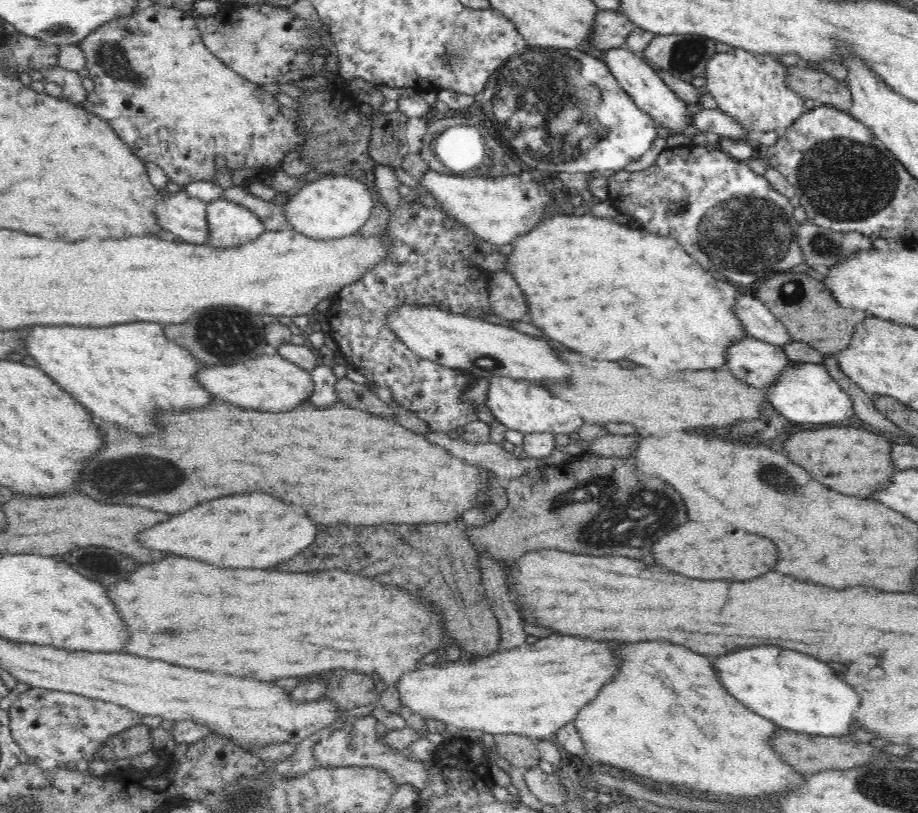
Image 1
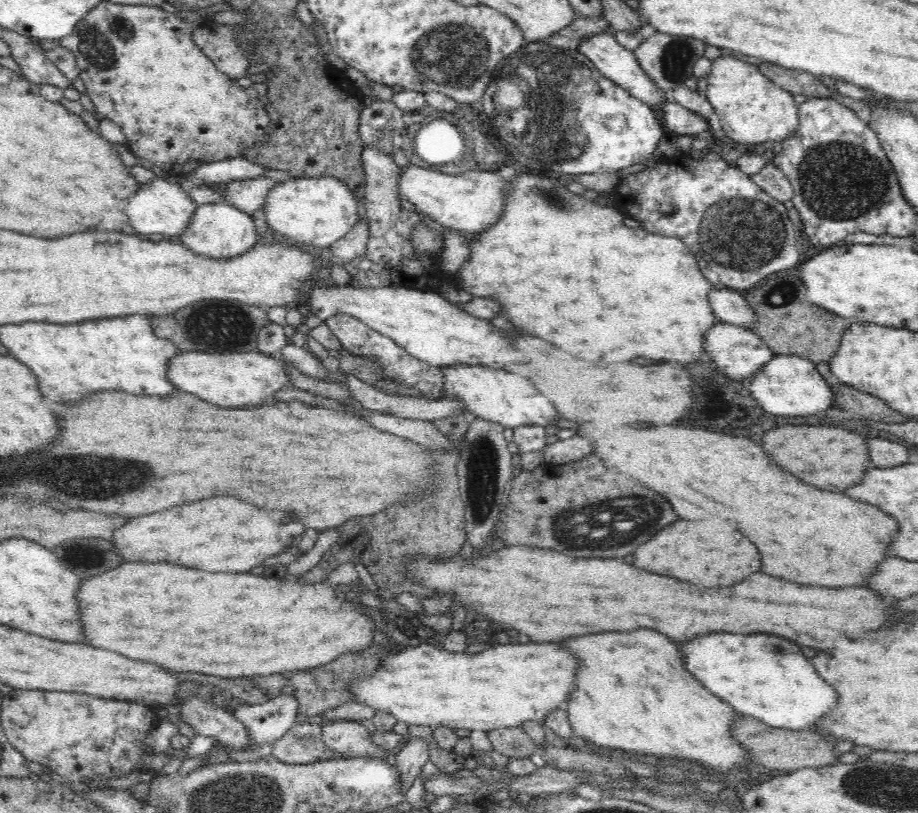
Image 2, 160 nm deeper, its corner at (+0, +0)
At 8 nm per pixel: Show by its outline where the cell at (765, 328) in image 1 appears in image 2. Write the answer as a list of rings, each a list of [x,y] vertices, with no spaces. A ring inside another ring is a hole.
[[[713,287],[708,292],[708,303],[717,320],[722,322],[749,329],[756,320],[754,309],[746,303],[741,292],[731,291],[729,288]]]

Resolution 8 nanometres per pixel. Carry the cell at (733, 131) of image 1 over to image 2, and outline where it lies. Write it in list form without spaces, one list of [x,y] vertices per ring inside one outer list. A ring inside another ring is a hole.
[[[669,99],[664,103],[661,107],[664,113],[662,114],[664,120],[662,120],[661,124],[668,136],[676,137],[685,134],[691,136],[708,128],[708,122],[704,118],[690,113],[673,100]]]

